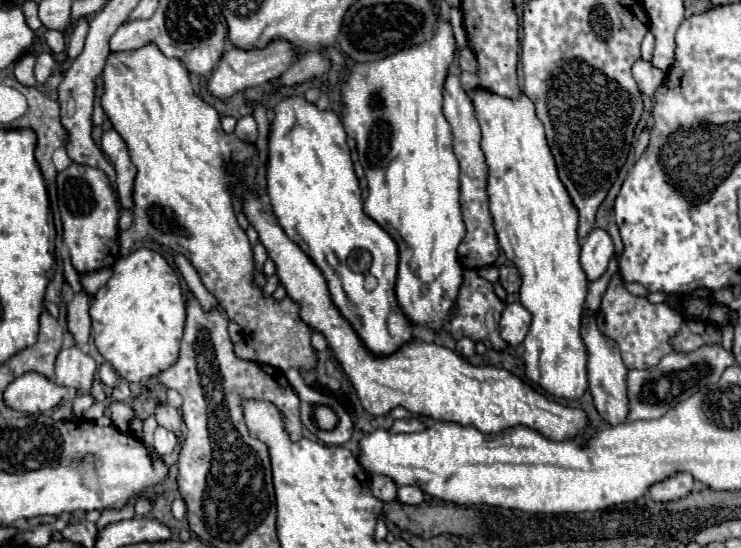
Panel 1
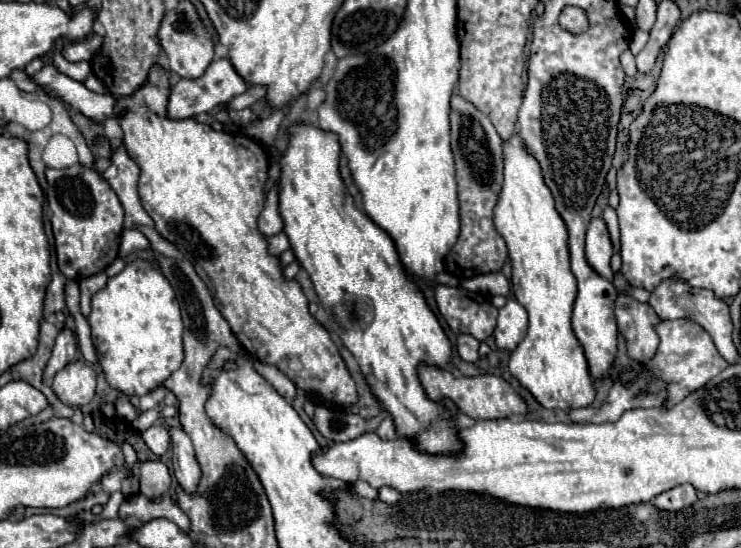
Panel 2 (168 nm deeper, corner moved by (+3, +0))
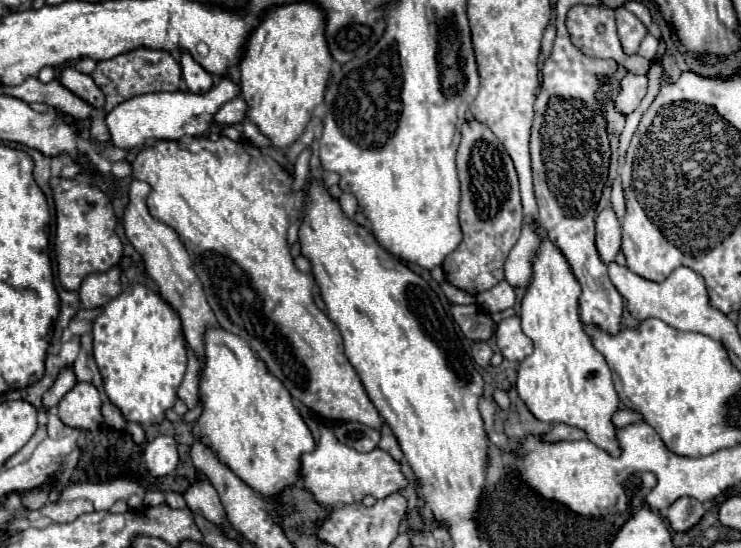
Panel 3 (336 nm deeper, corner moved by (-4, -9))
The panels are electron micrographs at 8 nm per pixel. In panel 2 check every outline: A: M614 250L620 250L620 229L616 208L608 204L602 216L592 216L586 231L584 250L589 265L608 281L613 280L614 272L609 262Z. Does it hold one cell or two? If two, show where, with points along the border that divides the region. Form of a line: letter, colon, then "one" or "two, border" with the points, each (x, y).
A: two, border (602, 216), (608, 233), (614, 249)

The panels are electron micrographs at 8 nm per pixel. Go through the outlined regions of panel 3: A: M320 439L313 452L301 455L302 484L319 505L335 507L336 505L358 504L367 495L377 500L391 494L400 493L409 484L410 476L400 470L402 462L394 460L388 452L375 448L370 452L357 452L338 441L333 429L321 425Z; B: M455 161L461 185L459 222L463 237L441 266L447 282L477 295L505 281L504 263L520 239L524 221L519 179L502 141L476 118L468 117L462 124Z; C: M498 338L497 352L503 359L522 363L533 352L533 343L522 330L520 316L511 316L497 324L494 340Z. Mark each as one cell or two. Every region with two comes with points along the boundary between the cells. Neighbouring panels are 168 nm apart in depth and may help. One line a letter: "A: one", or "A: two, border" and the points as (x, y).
A: one
B: one
C: one

